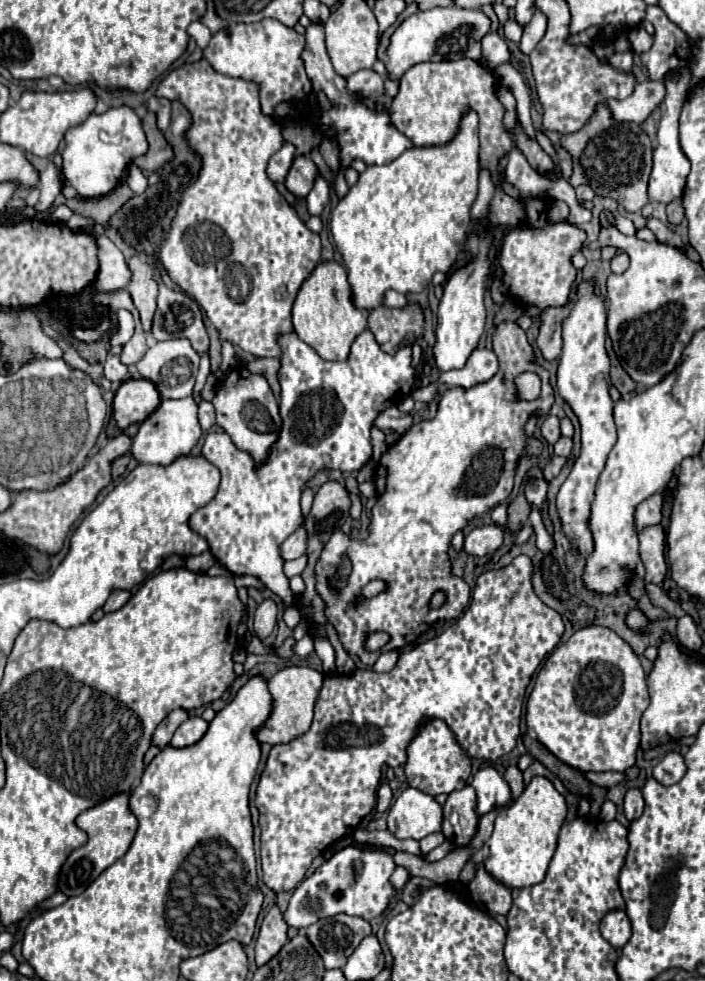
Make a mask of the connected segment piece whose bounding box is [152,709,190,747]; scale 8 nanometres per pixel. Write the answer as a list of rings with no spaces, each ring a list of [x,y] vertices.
[[[174,709],[174,711],[156,727],[152,743],[154,743],[154,745],[160,745],[160,747],[166,747],[166,745],[170,743],[170,737],[172,737],[174,731],[178,729],[178,725],[184,723],[188,717],[190,717],[188,711],[184,711],[184,709]]]

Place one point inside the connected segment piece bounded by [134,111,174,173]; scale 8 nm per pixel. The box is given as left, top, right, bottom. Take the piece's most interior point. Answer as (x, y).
(160, 153)

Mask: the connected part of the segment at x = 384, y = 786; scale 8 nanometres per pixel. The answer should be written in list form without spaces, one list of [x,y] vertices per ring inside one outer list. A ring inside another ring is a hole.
[[[382,782],[377,792],[377,803],[374,819],[378,819],[389,807],[393,797],[393,792],[388,782]]]

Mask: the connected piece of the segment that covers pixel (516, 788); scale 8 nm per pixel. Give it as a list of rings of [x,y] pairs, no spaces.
[[[508,767],[506,773],[503,774],[504,779],[508,781],[510,789],[512,789],[512,797],[520,797],[524,791],[524,781],[522,781],[522,771],[518,767]]]

